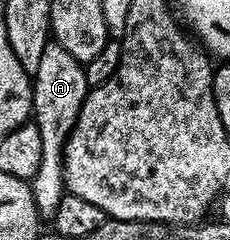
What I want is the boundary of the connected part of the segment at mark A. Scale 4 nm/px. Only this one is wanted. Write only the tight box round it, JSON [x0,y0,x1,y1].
[32,40,88,219]

